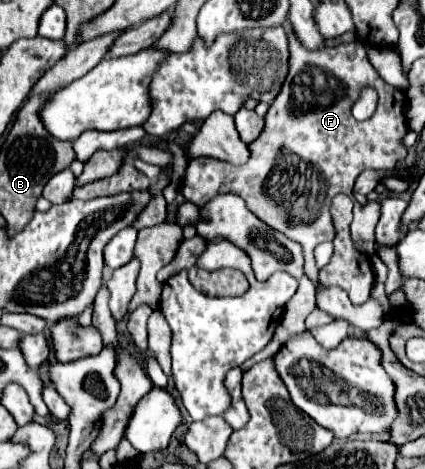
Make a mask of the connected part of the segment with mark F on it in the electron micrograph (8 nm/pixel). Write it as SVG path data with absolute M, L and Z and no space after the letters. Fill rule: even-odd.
M289 27L287 37L291 53L289 71L279 95L265 115L263 133L249 145L251 159L241 167L213 157L191 159L181 191L183 197L197 207L205 205L219 193L241 195L255 217L303 247L303 271L315 283L317 307L335 319L347 319L361 331L369 331L383 323L379 302L369 298L365 305L357 306L349 301L343 289L336 286L322 288L318 282L319 269L315 267L313 249L317 243L335 237L329 205L337 193L351 197L359 173L365 169L395 169L397 161L405 159L407 147L403 145L403 137L409 127L403 109L407 97L403 89L393 87L379 77L361 43L337 45L337 51L327 61L327 47L321 51L303 49ZM365 87L377 91L379 105L371 119L355 121L351 109Z

